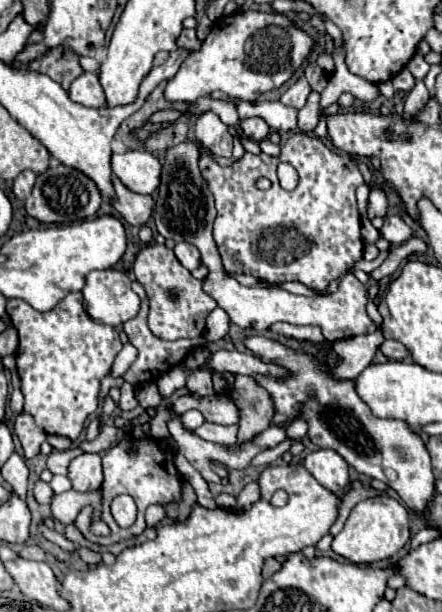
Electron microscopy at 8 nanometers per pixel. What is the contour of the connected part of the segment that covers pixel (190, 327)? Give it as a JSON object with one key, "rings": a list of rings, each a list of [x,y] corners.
{"rings":[[[146,244],[140,248],[134,260],[136,280],[144,286],[150,298],[148,326],[154,336],[162,340],[178,340],[178,338],[196,338],[204,334],[204,324],[208,312],[212,312],[218,304],[216,300],[204,292],[202,280],[196,280],[174,256],[174,250],[164,244]]]}

